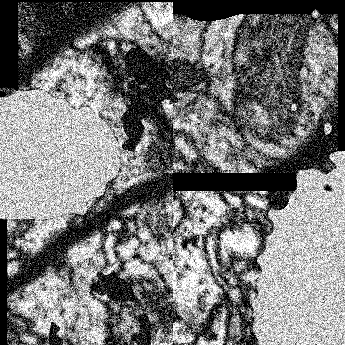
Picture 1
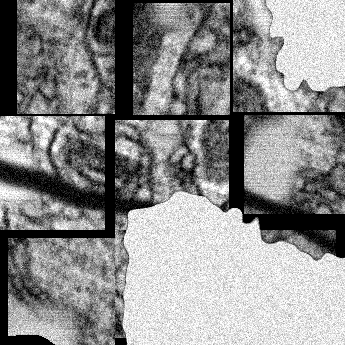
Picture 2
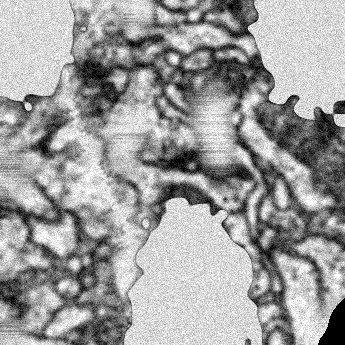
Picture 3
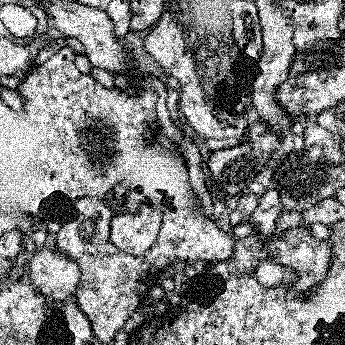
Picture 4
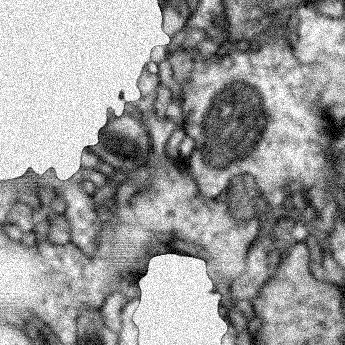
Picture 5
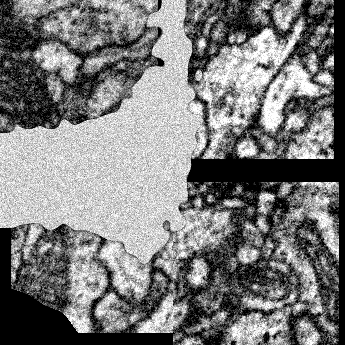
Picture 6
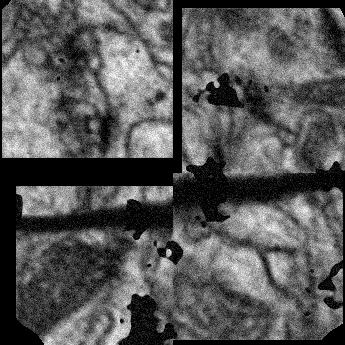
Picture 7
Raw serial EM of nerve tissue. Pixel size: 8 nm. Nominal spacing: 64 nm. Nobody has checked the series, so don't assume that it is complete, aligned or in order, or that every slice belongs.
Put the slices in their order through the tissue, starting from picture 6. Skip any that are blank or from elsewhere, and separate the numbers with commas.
6, 7, 1, 4, 3, 2, 5

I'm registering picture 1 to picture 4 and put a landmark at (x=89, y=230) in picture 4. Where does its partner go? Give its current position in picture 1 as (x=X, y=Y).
(x=200, y=207)

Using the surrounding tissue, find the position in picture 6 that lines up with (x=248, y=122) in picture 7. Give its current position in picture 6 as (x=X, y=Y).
(x=263, y=211)

